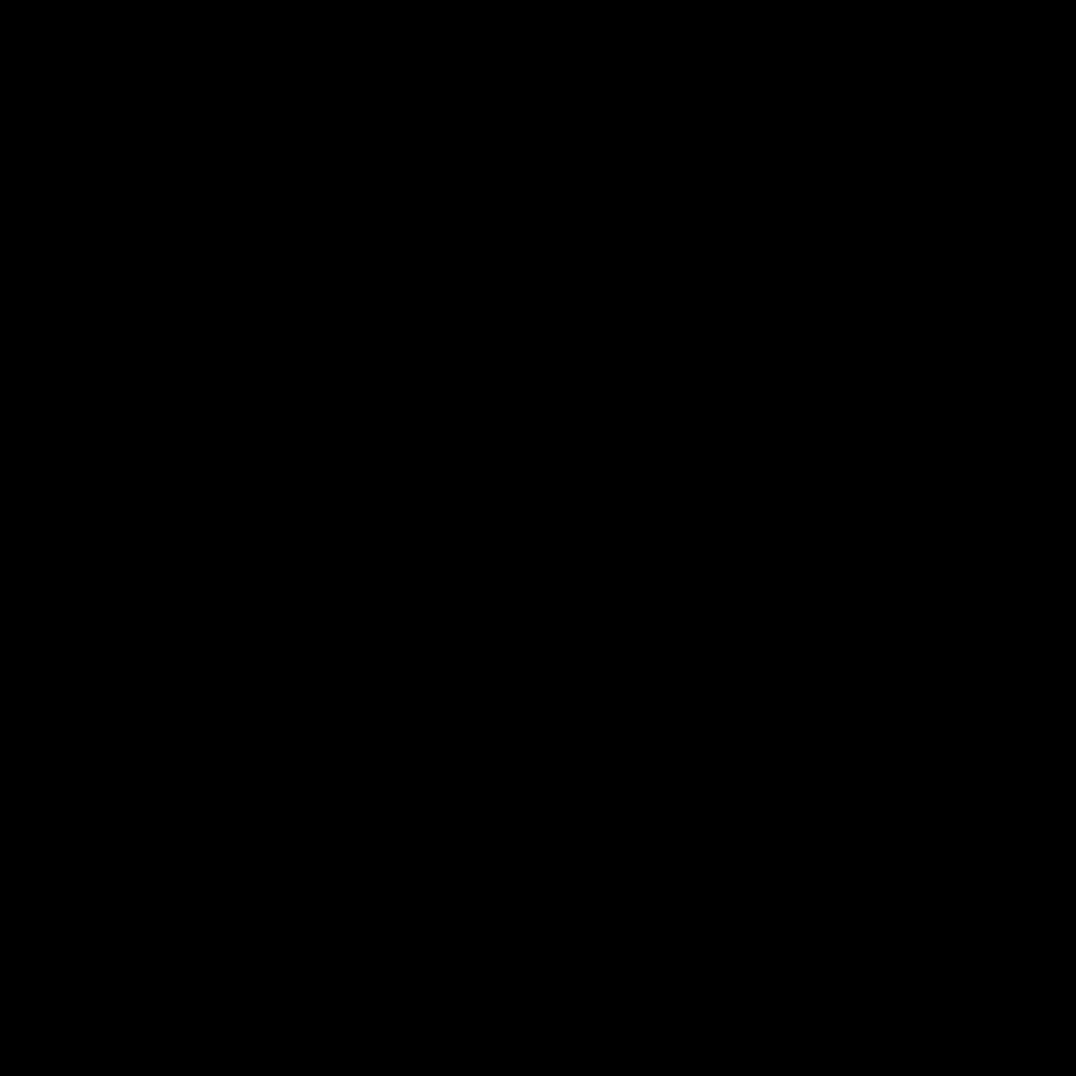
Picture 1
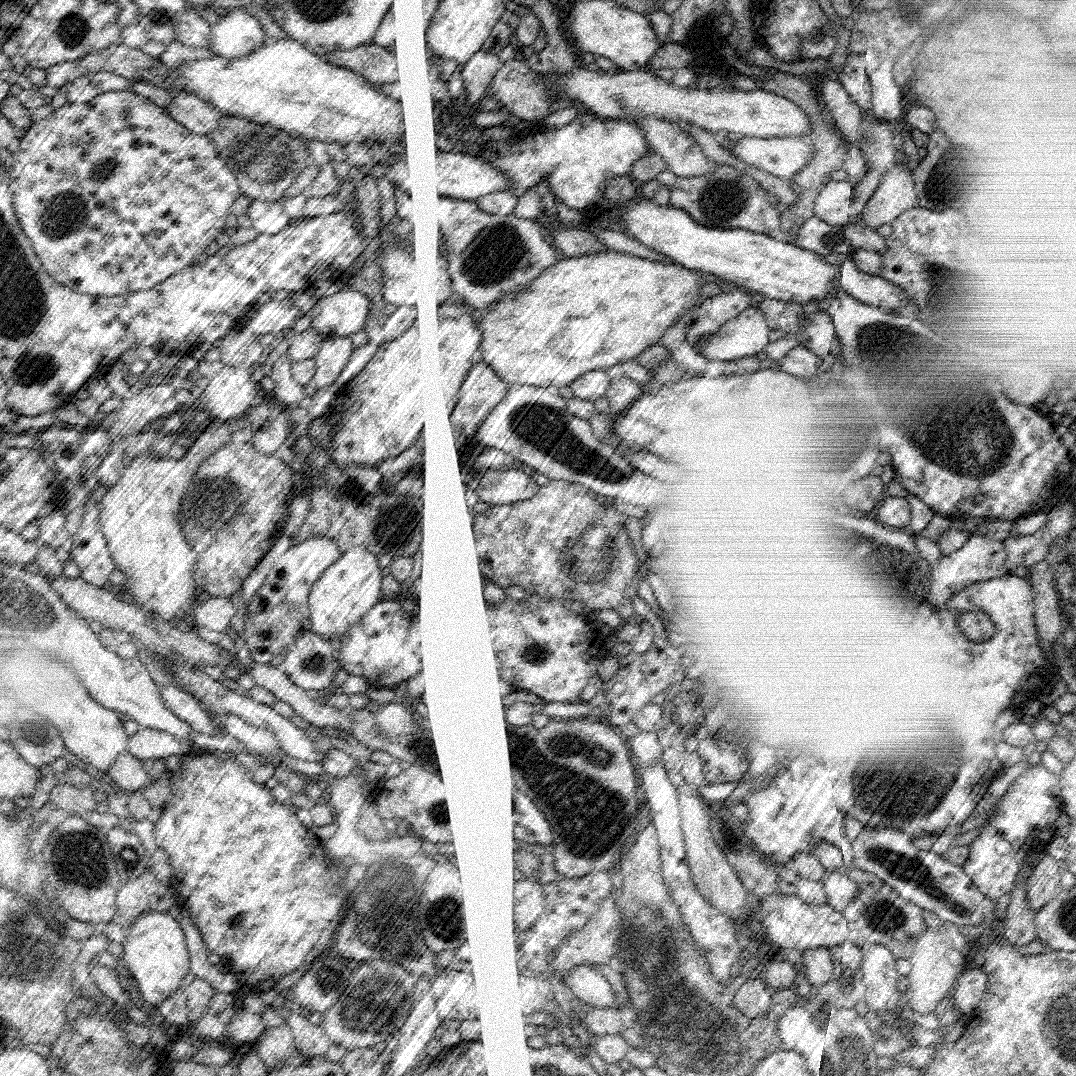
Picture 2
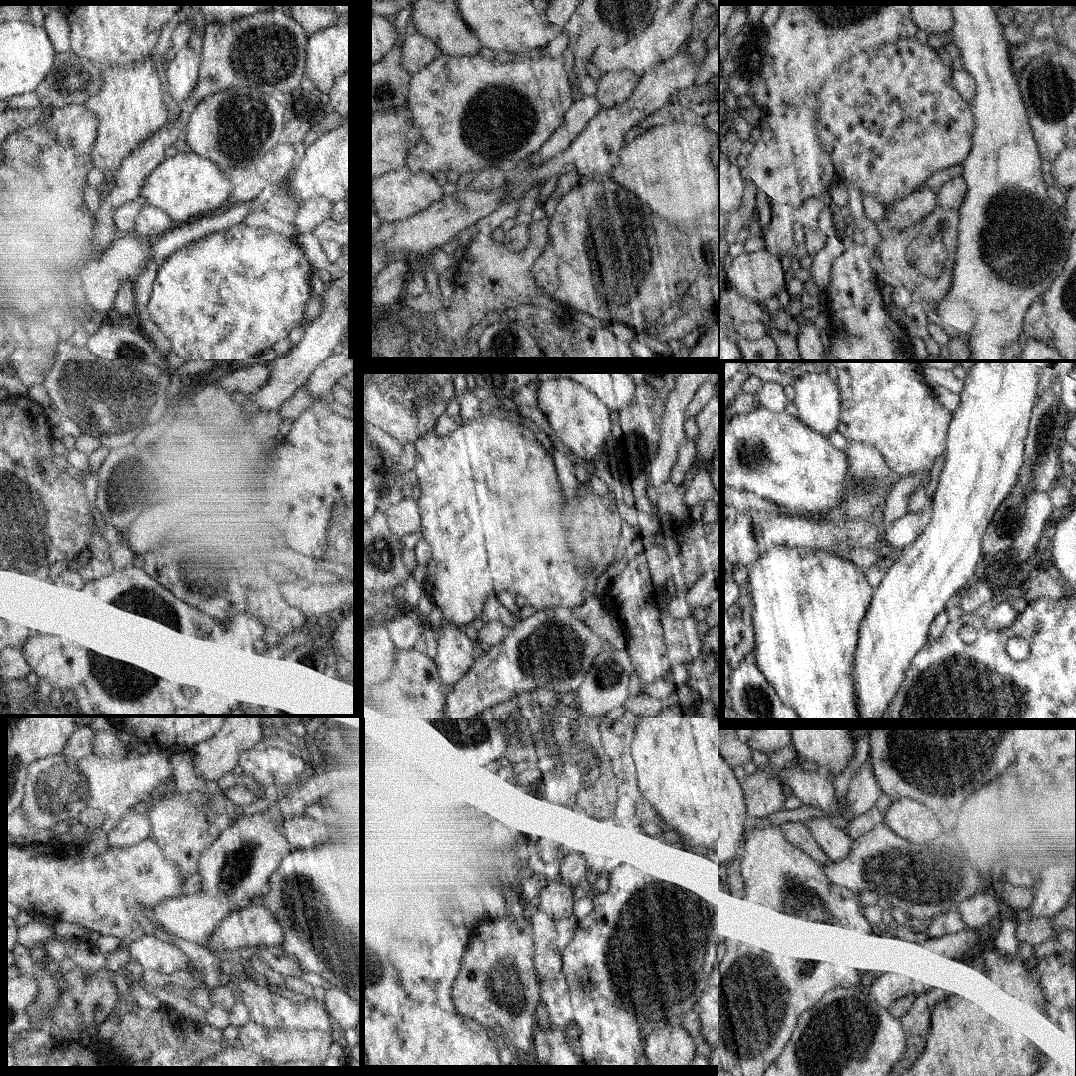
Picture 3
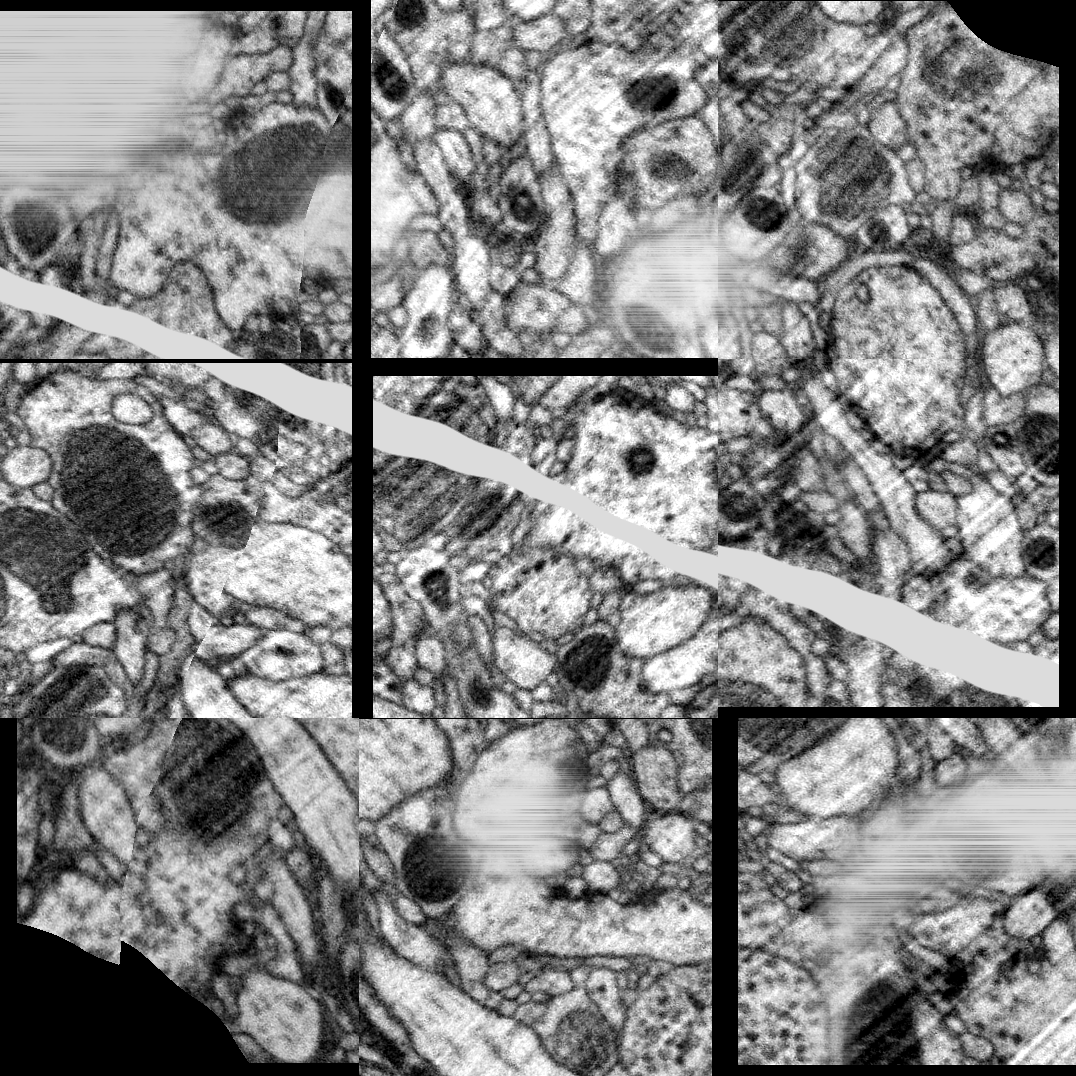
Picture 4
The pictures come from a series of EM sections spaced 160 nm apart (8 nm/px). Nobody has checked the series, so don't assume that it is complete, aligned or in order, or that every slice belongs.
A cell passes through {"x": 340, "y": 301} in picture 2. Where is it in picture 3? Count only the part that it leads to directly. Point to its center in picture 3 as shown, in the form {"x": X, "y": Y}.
{"x": 817, "y": 400}

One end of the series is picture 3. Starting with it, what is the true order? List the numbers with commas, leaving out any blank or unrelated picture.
3, 4, 2

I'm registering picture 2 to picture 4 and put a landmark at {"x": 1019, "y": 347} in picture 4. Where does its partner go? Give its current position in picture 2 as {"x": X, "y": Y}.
{"x": 157, "y": 962}

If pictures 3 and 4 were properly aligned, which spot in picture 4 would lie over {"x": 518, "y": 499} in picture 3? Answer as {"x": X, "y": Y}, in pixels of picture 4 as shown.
{"x": 632, "y": 510}

